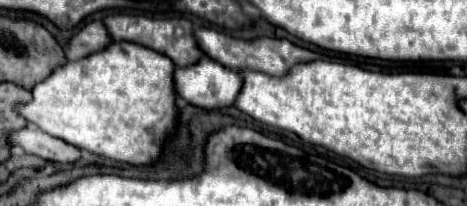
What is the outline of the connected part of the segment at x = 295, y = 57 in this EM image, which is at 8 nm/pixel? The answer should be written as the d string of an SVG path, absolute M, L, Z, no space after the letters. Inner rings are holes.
M199 28L197 30L197 40L199 40L203 52L209 58L213 58L215 62L219 62L227 68L233 68L237 72L255 70L255 72L265 72L269 76L285 76L295 64L321 60L321 54L311 52L307 48L299 48L299 46L291 44L289 40L277 40L277 38L259 38L255 42L245 42L245 40L231 38L225 32L217 32L217 30L211 30L211 28Z

